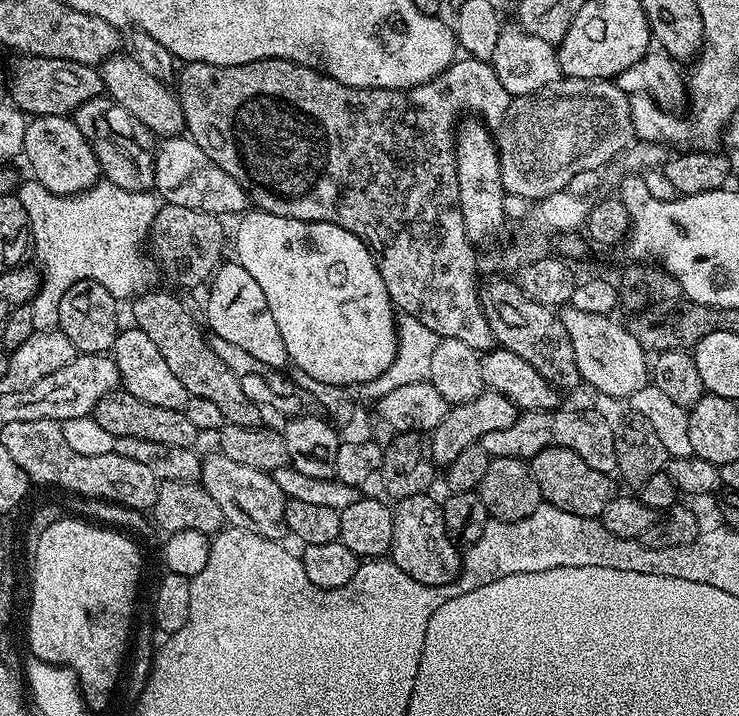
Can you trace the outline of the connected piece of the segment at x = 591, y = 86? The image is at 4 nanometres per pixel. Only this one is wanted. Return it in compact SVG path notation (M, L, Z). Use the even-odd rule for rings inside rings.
M561 78L552 84L548 84L542 90L531 92L525 96L513 96L510 106L506 110L503 120L499 121L495 129L494 139L496 142L496 153L500 155L500 169L502 170L502 186L509 197L521 196L524 200L535 202L545 200L550 194L563 192L568 183L580 171L597 171L611 164L629 145L633 143L634 133L632 130L632 111L628 105L629 93L621 90L612 80L587 80L586 78L574 78L573 80Z

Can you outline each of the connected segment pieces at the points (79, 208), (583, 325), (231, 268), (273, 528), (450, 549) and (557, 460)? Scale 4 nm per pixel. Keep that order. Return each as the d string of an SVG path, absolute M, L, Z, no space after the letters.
M28 178L28 181L18 188L18 195L29 215L34 259L37 260L35 263L40 273L40 289L30 305L37 332L57 327L58 302L62 302L62 294L66 294L66 290L70 290L74 282L83 280L102 282L102 286L106 286L106 290L110 290L110 294L114 294L118 302L131 301L137 294L155 285L152 284L156 280L155 274L152 273L154 260L146 251L146 241L152 231L152 223L162 207L162 201L155 191L122 190L122 186L97 182L91 188L74 196L56 196L35 178Z
M571 306L561 307L558 315L562 326L566 326L566 334L570 334L570 346L574 346L574 358L578 362L580 378L585 385L589 384L594 391L601 392L604 396L613 396L614 399L623 401L649 383L650 360L646 349L616 318L585 314Z
M224 262L211 277L211 284L207 324L211 335L234 342L234 346L247 350L253 358L258 358L258 362L266 362L266 366L287 369L290 361L286 342L282 342L282 330L274 323L274 314L270 314L270 306L266 306L266 294L262 294L262 286L254 282L254 277L242 265Z
M212 450L209 456L205 455L201 459L198 483L206 490L206 494L210 494L210 498L214 498L214 502L218 502L218 510L222 510L225 521L231 527L277 542L289 535L286 526L288 500L269 473L241 466L239 462L226 458L220 451Z
M427 491L414 494L413 497L404 497L395 501L393 511L393 542L390 559L402 570L414 578L415 582L424 583L426 586L443 586L459 578L461 567L461 549L446 534L444 509L439 499L435 500Z
M547 448L532 456L530 467L534 482L538 482L541 501L570 514L598 518L614 497L613 477L609 473L594 470L594 466L586 466L586 462L582 462L574 450Z

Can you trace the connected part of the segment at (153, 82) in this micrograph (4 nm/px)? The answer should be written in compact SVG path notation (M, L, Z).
M117 54L99 65L100 76L104 80L104 91L115 103L121 104L142 126L146 126L157 137L167 138L178 136L185 131L184 111L180 105L179 95L168 89L169 85L163 80L146 74L142 66L133 60L131 55Z

